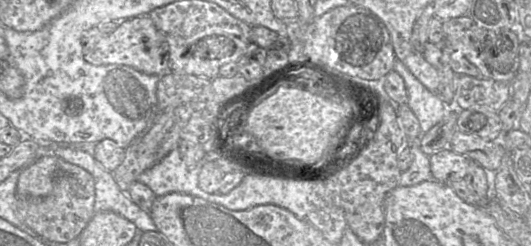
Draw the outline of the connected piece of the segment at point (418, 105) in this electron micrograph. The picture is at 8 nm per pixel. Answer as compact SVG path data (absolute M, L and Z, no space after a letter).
M395 60L393 70L404 80L407 105L417 117L422 133L429 131L448 114L448 106L437 94L430 92L400 60Z

